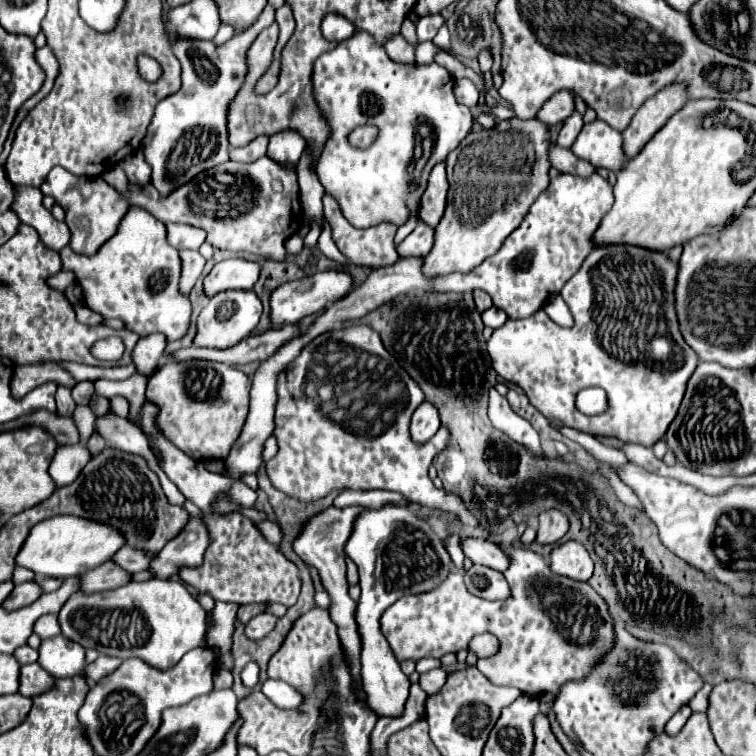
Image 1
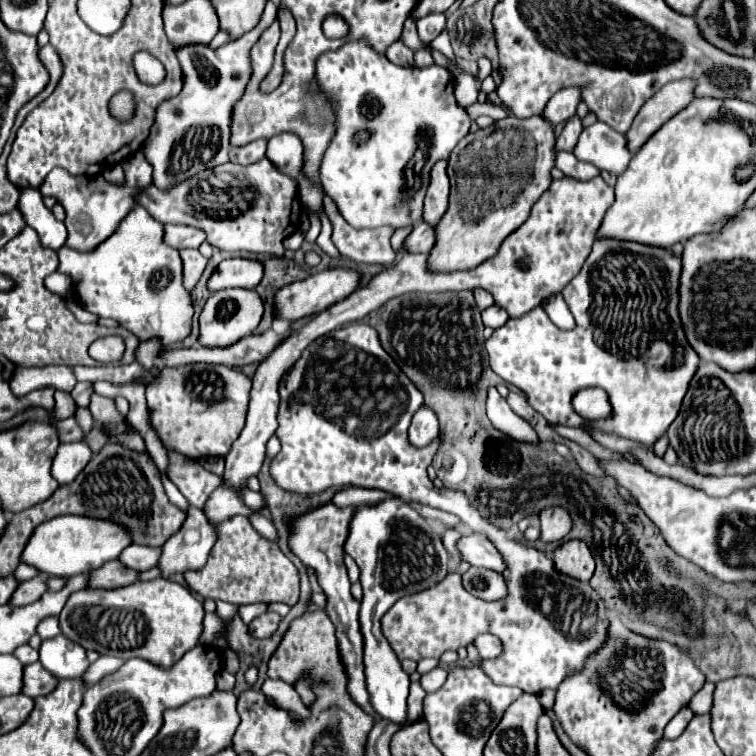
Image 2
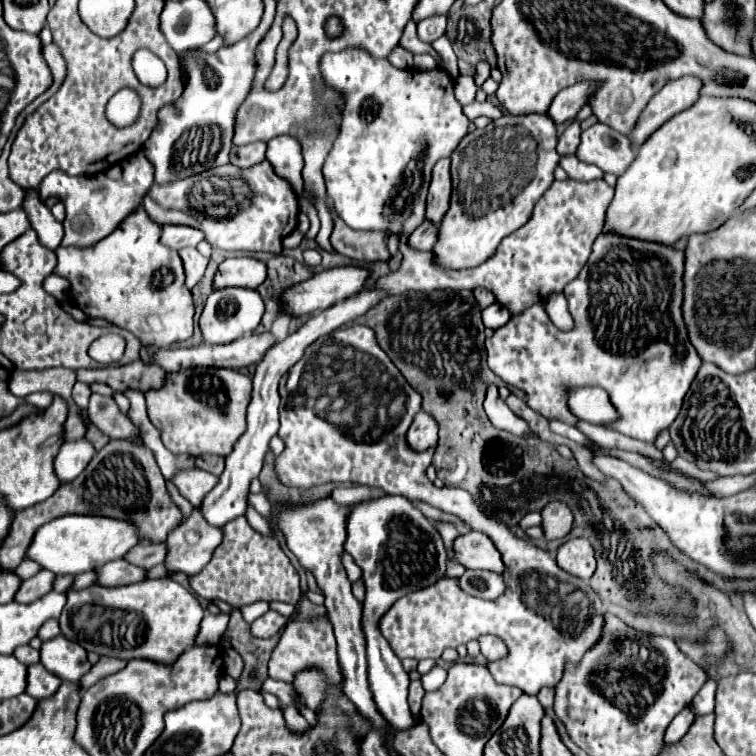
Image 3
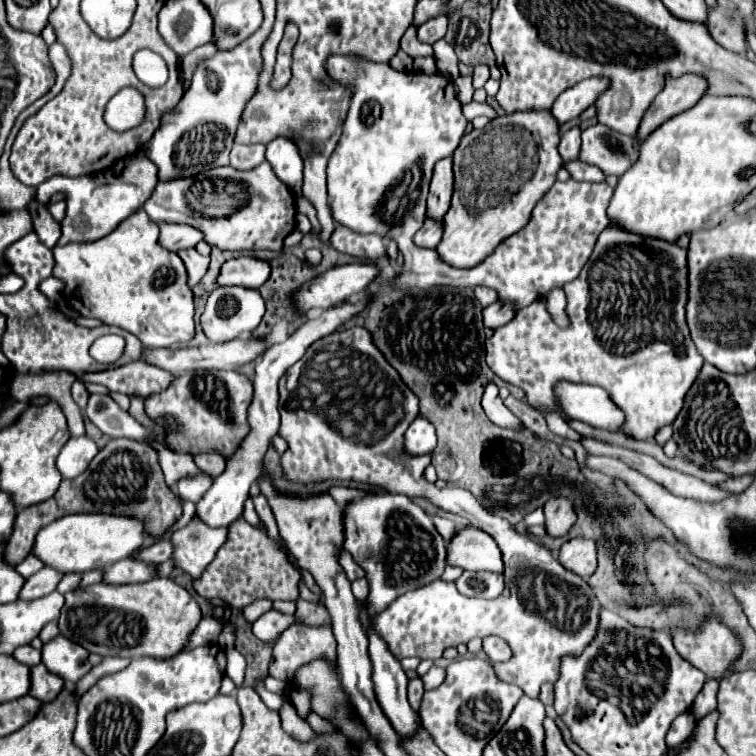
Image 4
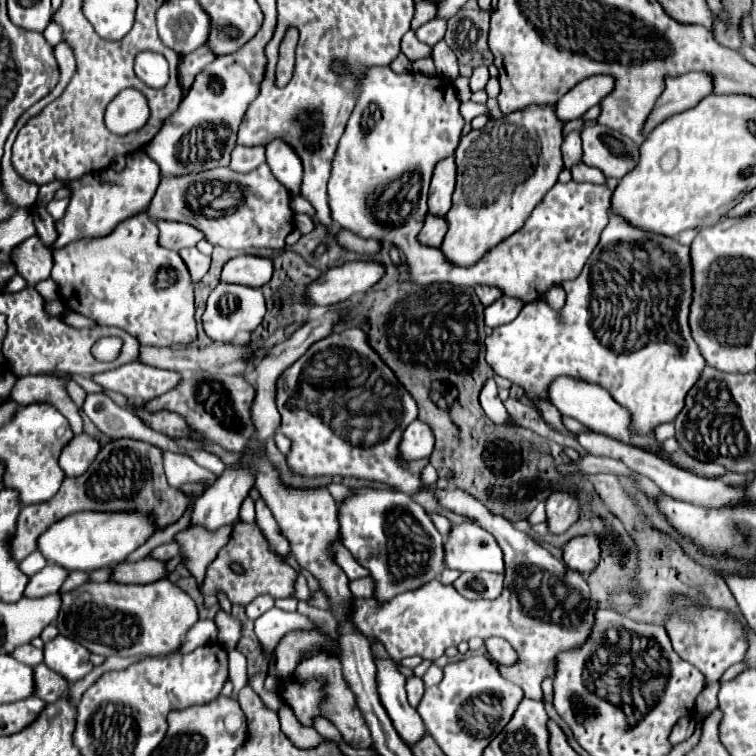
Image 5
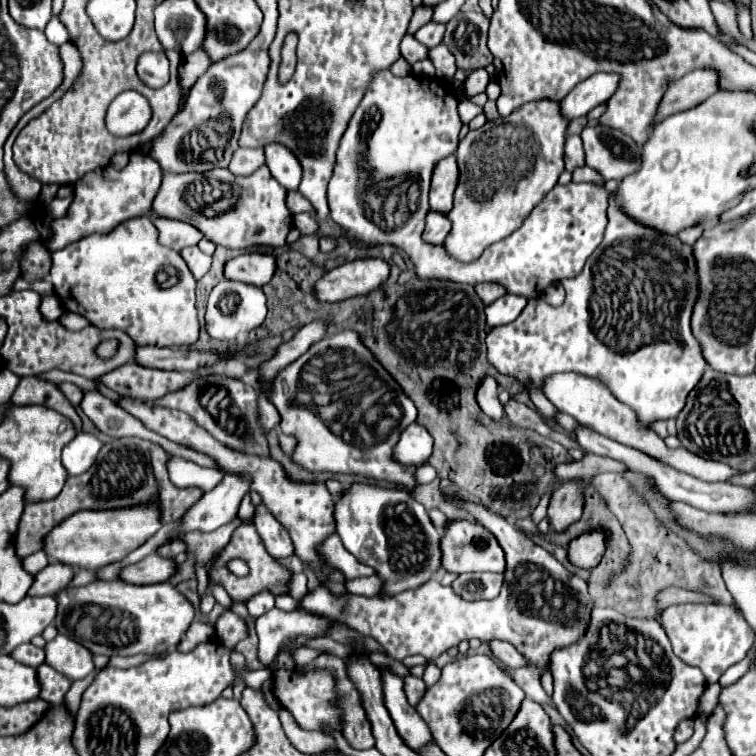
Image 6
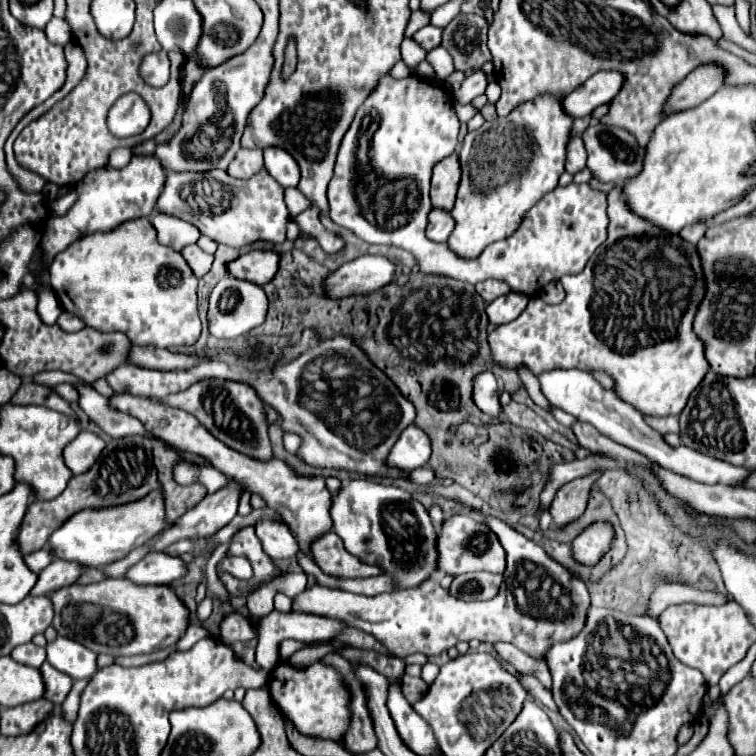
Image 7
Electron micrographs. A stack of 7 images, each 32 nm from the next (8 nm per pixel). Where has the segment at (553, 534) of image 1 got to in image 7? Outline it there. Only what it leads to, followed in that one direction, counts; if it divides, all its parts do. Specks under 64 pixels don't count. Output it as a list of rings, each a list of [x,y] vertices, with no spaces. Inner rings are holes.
[[[598,470],[588,476],[576,478],[558,490],[558,494],[550,506],[550,512],[552,512],[556,526],[564,526],[584,514],[584,508],[588,504],[588,492],[592,490],[596,476],[602,476],[602,472]]]

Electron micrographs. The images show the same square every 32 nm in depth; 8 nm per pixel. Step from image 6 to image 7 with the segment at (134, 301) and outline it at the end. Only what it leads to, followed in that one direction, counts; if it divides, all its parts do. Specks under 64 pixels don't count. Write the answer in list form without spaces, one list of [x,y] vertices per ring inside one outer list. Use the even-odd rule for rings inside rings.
[[[148,218],[128,220],[110,232],[96,232],[70,244],[52,262],[50,286],[66,312],[100,332],[122,332],[132,344],[152,344],[156,348],[190,346],[196,344],[202,332],[196,298],[198,278],[178,250],[156,242],[156,230]]]

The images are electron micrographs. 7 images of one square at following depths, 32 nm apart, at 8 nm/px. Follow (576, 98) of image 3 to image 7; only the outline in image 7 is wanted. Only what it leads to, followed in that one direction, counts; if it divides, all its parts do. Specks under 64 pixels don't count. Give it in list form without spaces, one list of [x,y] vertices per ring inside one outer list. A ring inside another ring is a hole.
[[[600,70],[564,98],[564,110],[572,118],[590,116],[594,108],[608,104],[622,88],[624,74],[612,70]]]

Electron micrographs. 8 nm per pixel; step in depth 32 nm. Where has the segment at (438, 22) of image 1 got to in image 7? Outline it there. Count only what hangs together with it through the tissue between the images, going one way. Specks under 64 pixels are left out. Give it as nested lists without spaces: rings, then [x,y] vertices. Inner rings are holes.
[[[424,26],[422,30],[418,30],[414,36],[414,42],[418,42],[426,52],[434,50],[436,46],[440,46],[440,40],[442,40],[442,28],[436,28],[436,26]]]

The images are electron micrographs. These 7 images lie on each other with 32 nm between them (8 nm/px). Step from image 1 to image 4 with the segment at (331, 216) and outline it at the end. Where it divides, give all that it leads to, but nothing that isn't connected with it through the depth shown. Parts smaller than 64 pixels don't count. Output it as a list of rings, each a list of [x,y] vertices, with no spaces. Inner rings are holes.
[[[338,226],[334,230],[332,244],[340,252],[370,258],[370,260],[376,260],[378,256],[382,256],[386,252],[384,242],[382,242],[380,236],[362,236],[362,234],[356,234],[356,232],[348,230],[346,226]]]

